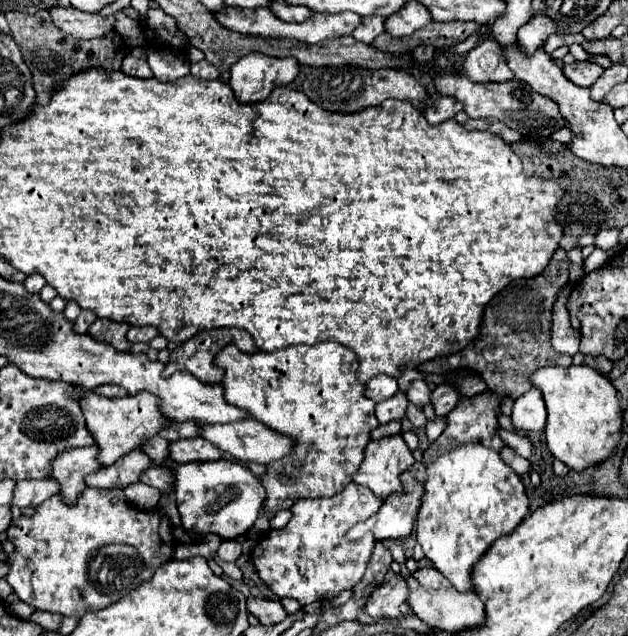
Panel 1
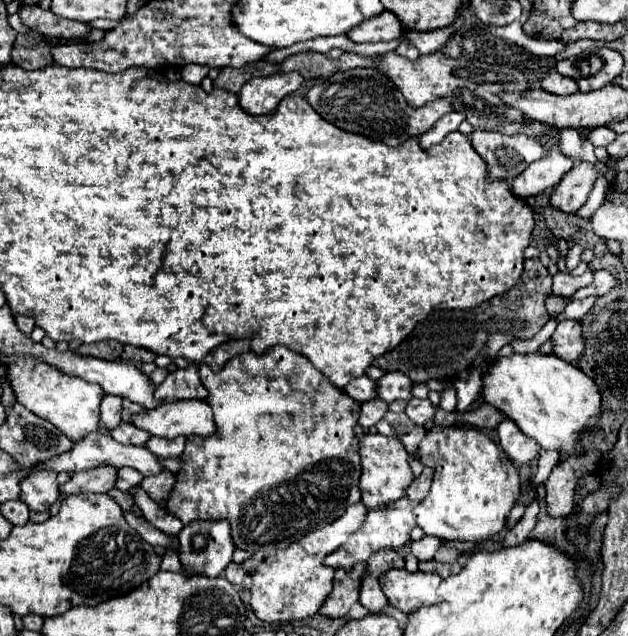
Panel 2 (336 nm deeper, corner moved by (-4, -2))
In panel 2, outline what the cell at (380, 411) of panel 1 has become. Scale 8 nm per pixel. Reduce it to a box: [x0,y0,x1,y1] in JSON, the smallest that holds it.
[359,398,389,428]

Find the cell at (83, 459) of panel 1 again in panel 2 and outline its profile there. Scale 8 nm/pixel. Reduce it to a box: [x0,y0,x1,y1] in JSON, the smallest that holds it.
[21,468,69,512]

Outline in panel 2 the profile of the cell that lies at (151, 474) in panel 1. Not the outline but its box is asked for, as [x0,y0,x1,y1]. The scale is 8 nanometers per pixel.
[115,468,143,492]

